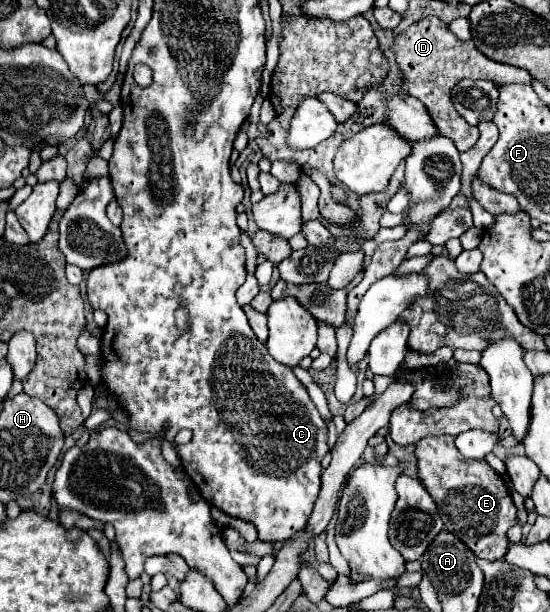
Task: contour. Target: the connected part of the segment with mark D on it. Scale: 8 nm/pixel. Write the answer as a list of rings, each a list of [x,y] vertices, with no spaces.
[[[426,16],[414,22],[412,28],[406,28],[404,32],[396,34],[392,50],[396,56],[398,70],[402,74],[402,92],[418,98],[426,106],[438,132],[452,138],[460,152],[470,150],[478,142],[480,132],[478,128],[468,126],[468,122],[464,122],[464,118],[456,114],[450,100],[450,92],[454,84],[458,84],[462,78],[472,78],[472,80],[484,78],[484,80],[492,80],[500,84],[512,84],[512,82],[530,84],[532,82],[532,76],[526,70],[486,58],[480,50],[476,50],[474,42],[460,42],[448,30],[448,24],[444,24],[436,16]]]

